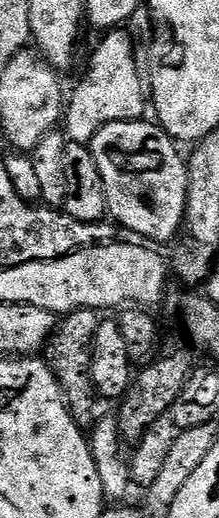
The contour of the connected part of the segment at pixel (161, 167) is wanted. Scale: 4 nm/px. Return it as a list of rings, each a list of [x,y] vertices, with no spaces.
[[[116,121],[105,125],[93,136],[91,148],[95,155],[95,163],[99,163],[99,173],[107,195],[108,216],[113,216],[112,220],[118,226],[121,224],[123,228],[138,233],[141,236],[138,238],[149,243],[157,243],[153,241],[169,241],[177,232],[182,232],[186,206],[189,203],[189,166],[183,153],[181,157],[180,151],[177,150],[178,142],[170,137],[160,124],[150,121]]]

